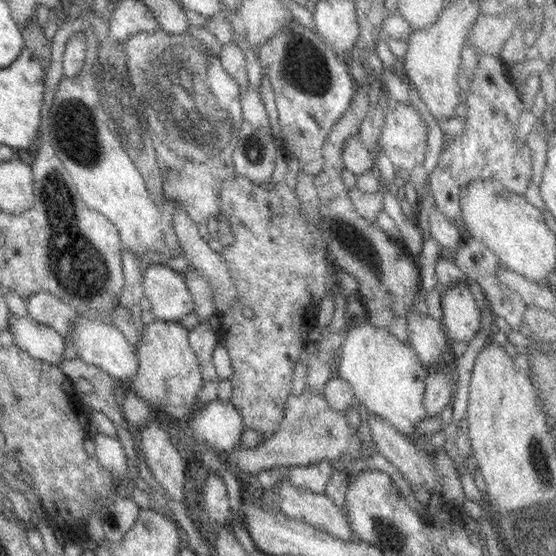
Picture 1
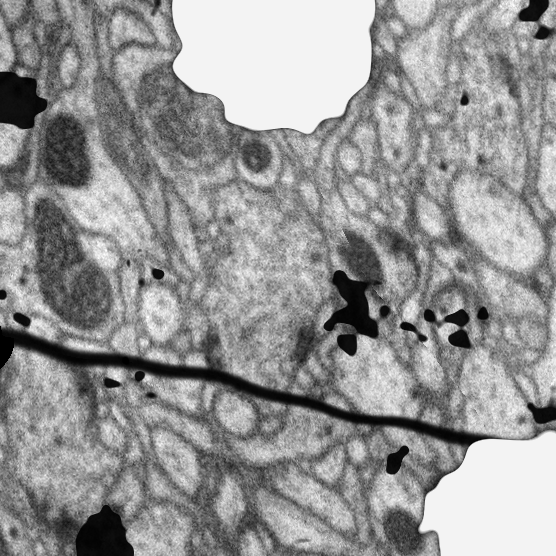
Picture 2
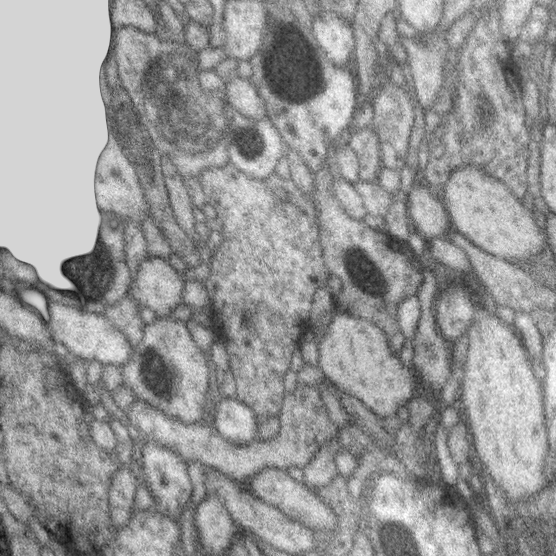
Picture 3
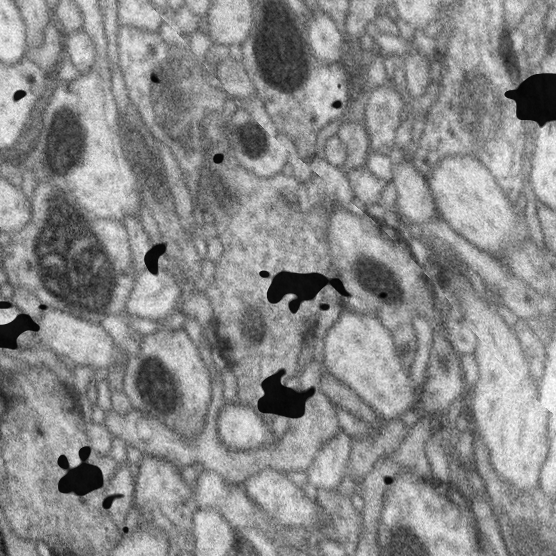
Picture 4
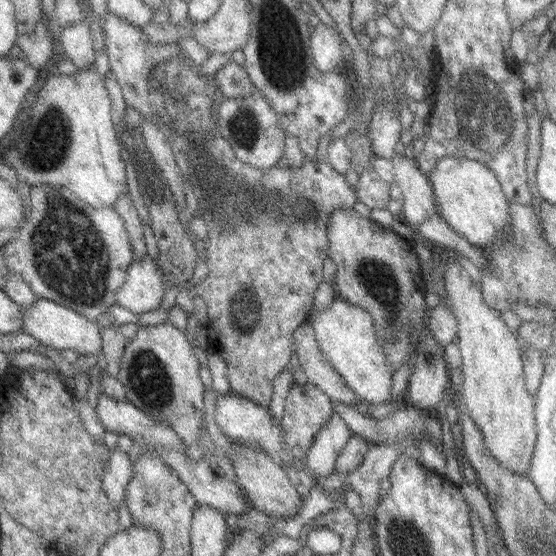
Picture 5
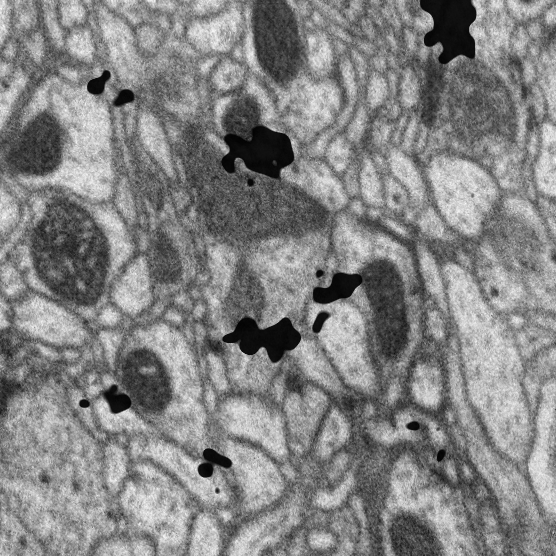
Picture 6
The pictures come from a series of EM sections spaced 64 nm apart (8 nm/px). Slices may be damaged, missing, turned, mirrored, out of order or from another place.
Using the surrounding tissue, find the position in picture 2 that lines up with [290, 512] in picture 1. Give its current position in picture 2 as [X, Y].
[306, 507]

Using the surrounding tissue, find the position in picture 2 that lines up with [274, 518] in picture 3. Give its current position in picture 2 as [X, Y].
[286, 510]

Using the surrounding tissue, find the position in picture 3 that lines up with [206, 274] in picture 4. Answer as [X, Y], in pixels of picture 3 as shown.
[202, 265]

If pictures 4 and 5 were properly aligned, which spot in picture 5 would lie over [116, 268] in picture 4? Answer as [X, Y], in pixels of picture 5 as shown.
[113, 263]

